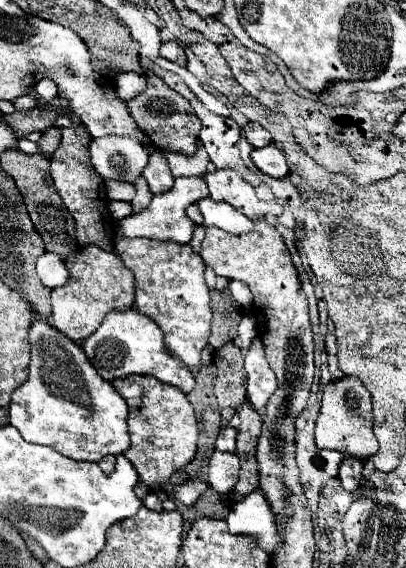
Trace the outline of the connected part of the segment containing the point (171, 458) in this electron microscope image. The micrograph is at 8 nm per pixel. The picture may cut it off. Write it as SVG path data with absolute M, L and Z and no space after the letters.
M127 376L111 382L113 388L125 398L129 406L129 438L131 448L125 452L129 462L139 472L141 482L157 490L171 478L173 472L189 464L197 448L197 420L187 396L171 384L165 384L153 376Z

